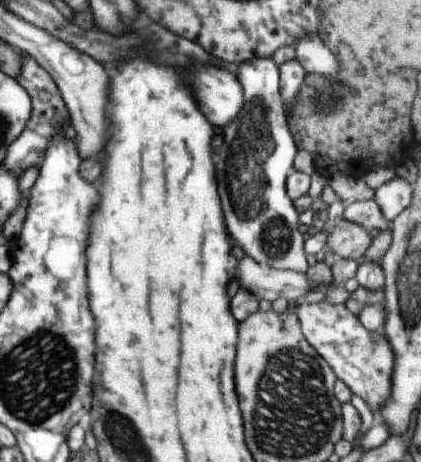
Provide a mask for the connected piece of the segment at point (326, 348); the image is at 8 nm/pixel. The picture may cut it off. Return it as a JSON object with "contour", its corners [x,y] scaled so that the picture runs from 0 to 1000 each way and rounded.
{"contour":[[[717,647],[698,662],[717,723],[736,749],[784,790],[800,823],[829,835],[838,853],[855,857],[893,896],[922,870],[931,840],[936,760],[919,727],[869,714],[817,656],[789,660],[774,649],[736,656]]]}

